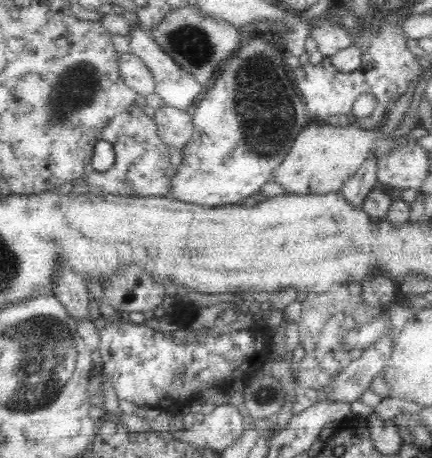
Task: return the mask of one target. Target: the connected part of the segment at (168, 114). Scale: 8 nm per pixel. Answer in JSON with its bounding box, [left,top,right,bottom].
[153,104,193,156]

